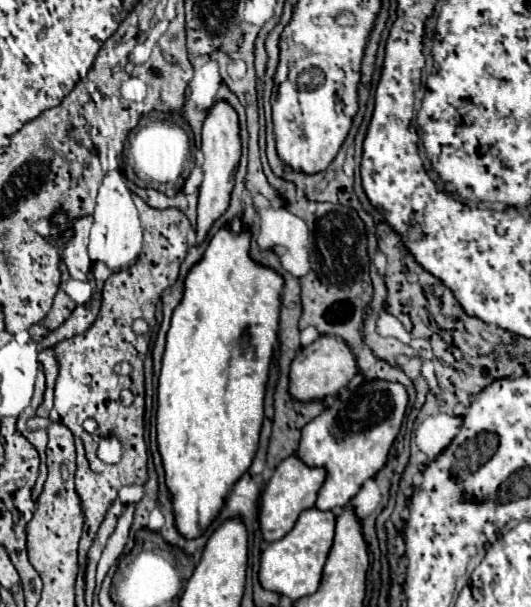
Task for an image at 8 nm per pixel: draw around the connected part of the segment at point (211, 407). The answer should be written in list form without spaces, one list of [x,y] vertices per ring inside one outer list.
[[[224,226],[214,234],[204,256],[190,268],[184,280],[184,294],[174,308],[166,336],[158,380],[156,434],[166,484],[176,512],[176,528],[186,538],[196,538],[208,528],[224,506],[228,488],[248,470],[258,448],[268,370],[278,342],[280,292],[284,278],[274,268],[252,260],[250,240],[252,230],[248,226],[242,226],[238,232]]]

